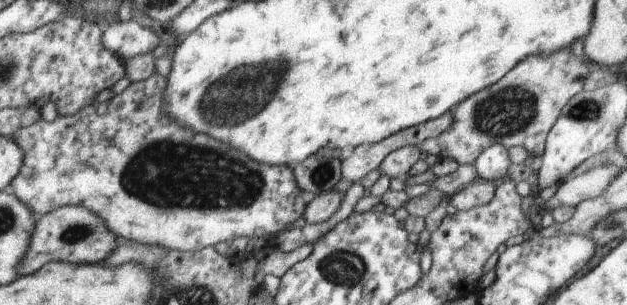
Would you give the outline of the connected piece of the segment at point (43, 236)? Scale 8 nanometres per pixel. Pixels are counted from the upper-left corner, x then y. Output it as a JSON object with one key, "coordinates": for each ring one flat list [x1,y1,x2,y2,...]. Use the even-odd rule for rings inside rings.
{"coordinates":[[66,205,37,219,30,248,22,259,21,275,38,272,52,261,74,264,97,264,108,258,115,248,117,236,107,227,105,220,90,209,78,205]]}

